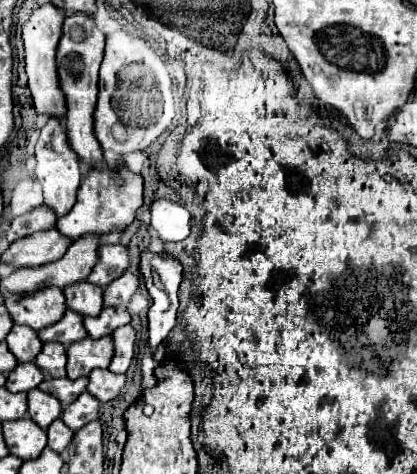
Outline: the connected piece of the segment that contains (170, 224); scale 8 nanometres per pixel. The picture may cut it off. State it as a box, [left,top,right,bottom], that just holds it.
[149,200,191,242]

